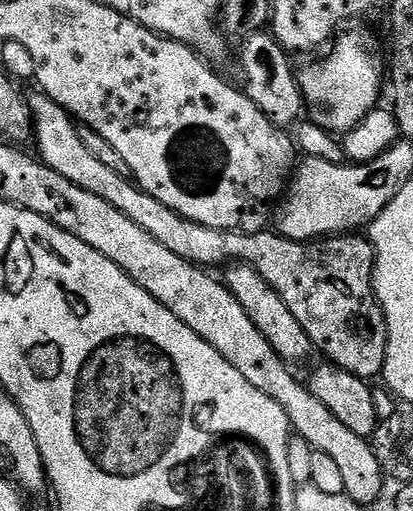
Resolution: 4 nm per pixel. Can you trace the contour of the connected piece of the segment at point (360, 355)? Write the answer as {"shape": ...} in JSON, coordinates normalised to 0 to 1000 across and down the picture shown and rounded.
{"shape":[[[82,178],[82,184],[70,184],[68,204],[77,231],[77,276],[80,282],[92,282],[90,305],[116,327],[126,327],[136,342],[155,342],[165,358],[184,358],[184,366],[203,366],[203,374],[223,374],[223,382],[252,389],[252,397],[271,397],[281,413],[300,413],[300,421],[310,421],[310,429],[320,429],[329,444],[349,444],[349,452],[358,452],[368,468],[380,468],[392,481],[407,483],[407,491],[436,499],[436,507],[455,507],[467,519],[492,523],[538,517],[545,521],[550,515],[608,519],[620,532],[639,538],[649,562],[659,562],[668,577],[688,585],[697,609],[707,609],[726,640],[746,648],[746,663],[755,663],[763,685],[772,693],[782,691],[789,697],[782,701],[797,712],[821,714],[833,726],[879,742],[913,740],[923,732],[935,701],[935,626],[925,605],[915,599],[915,577],[906,569],[903,470],[886,466],[884,472],[881,466],[867,464],[877,460],[811,460],[758,472],[709,472],[671,452],[581,456],[564,448],[516,448],[494,444],[484,436],[465,436],[426,413],[397,405],[387,389],[368,389],[368,382],[337,370],[322,352],[281,342],[281,335],[242,319],[242,311],[232,311],[232,303],[223,303],[213,288],[203,288],[179,231],[114,182]]]}

